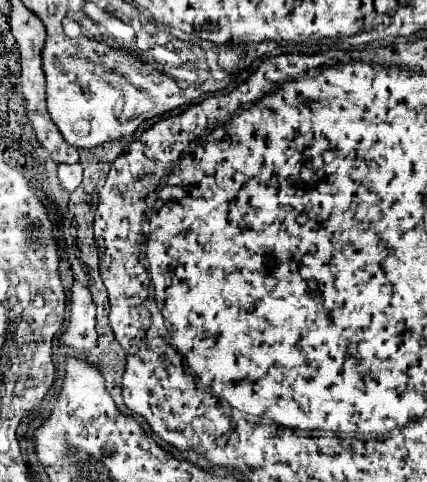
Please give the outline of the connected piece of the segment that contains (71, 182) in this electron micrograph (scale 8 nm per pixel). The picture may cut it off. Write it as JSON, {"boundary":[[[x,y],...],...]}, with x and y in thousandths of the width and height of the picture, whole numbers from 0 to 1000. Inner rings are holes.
{"boundary":[[[138,338],[138,376],[143,384],[157,392],[157,396],[176,396],[194,371],[194,342],[190,338],[171,338],[171,342],[157,342],[157,338]]]}

